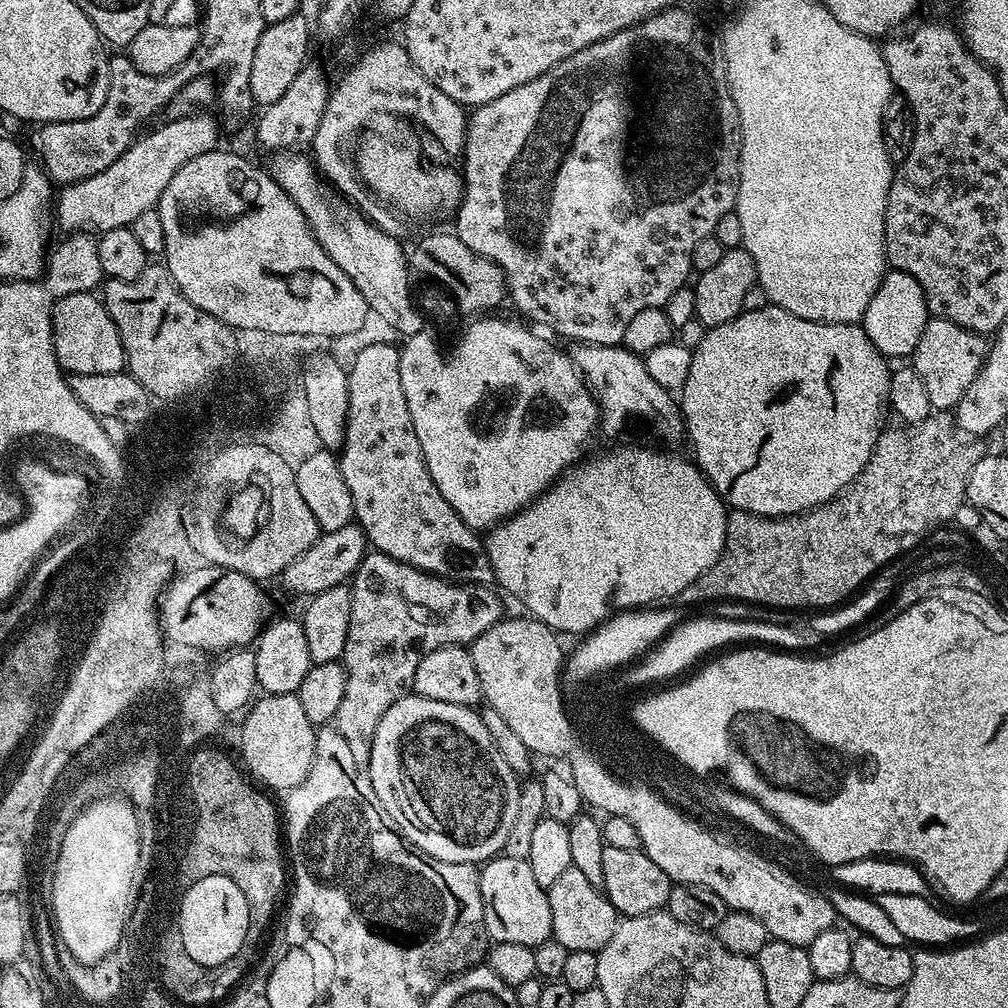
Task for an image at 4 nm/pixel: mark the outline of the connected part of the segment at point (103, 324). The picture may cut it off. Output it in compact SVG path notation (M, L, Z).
M92 292L74 293L56 301L52 307L54 350L65 373L114 374L125 371L126 361L122 338L114 318L106 310L103 299Z

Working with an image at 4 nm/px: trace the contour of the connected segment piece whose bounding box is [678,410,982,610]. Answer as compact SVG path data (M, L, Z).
M944 410L933 411L932 415L927 416L925 420L917 424L899 427L889 427L880 433L878 442L872 451L870 462L858 474L858 478L852 481L835 500L828 500L824 504L821 504L819 508L814 508L810 512L802 512L799 516L782 516L779 518L774 516L755 516L753 512L729 511L723 554L716 559L714 566L710 566L698 579L690 582L690 586L686 586L686 590L680 592L678 597L679 603L696 604L699 600L724 600L729 596L732 600L745 600L748 604L765 604L768 608L812 608L810 610L828 610L833 606L843 605L849 597L859 593L877 573L893 563L891 560L895 556L900 556L903 552L910 551L919 542L920 536L926 534L928 536L936 532L941 526L955 521L958 514L958 506L966 503L968 479L972 473L973 466L975 466L976 461L982 455L981 449L971 448L970 445L963 444L960 441L962 436L957 429L955 419Z

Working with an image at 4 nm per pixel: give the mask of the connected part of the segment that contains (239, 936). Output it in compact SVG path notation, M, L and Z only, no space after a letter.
M223 876L221 880L204 880L204 884L196 884L196 888L188 892L188 900L184 900L183 944L188 944L187 954L204 970L219 969L230 958L234 958L234 954L238 954L238 950L242 950L246 942L249 926L250 906L246 906L246 897L230 878Z

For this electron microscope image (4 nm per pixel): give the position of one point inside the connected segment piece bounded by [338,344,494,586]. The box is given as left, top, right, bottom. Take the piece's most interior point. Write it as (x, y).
(394, 500)

